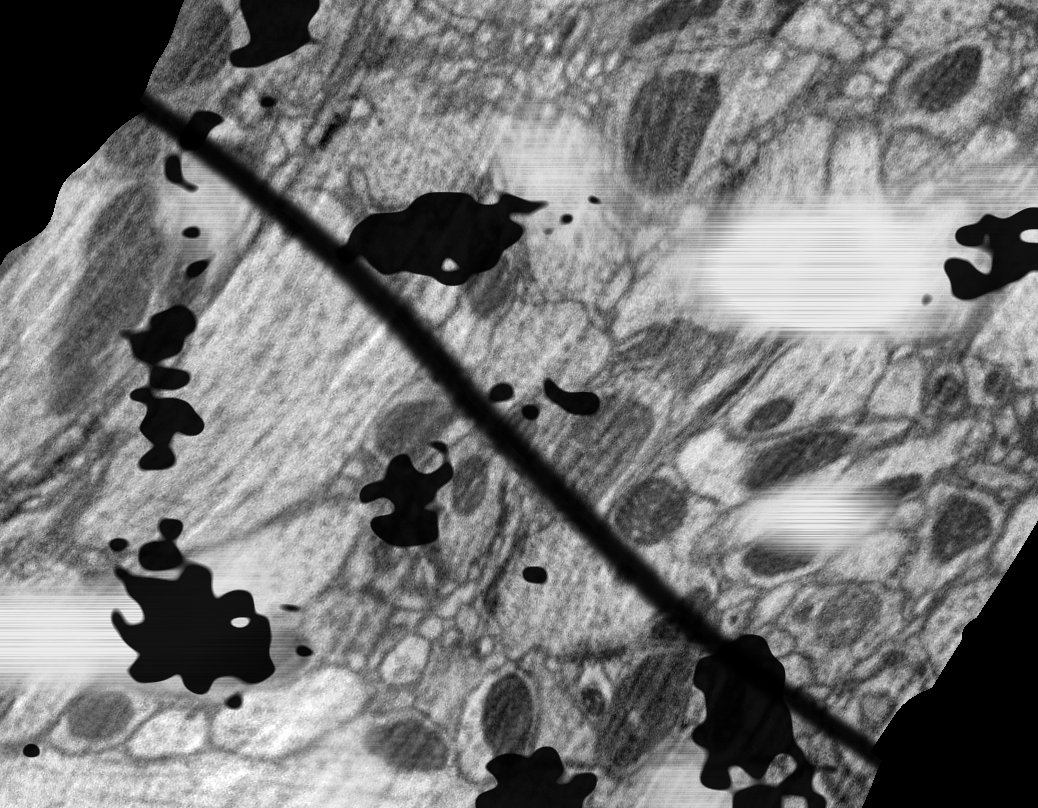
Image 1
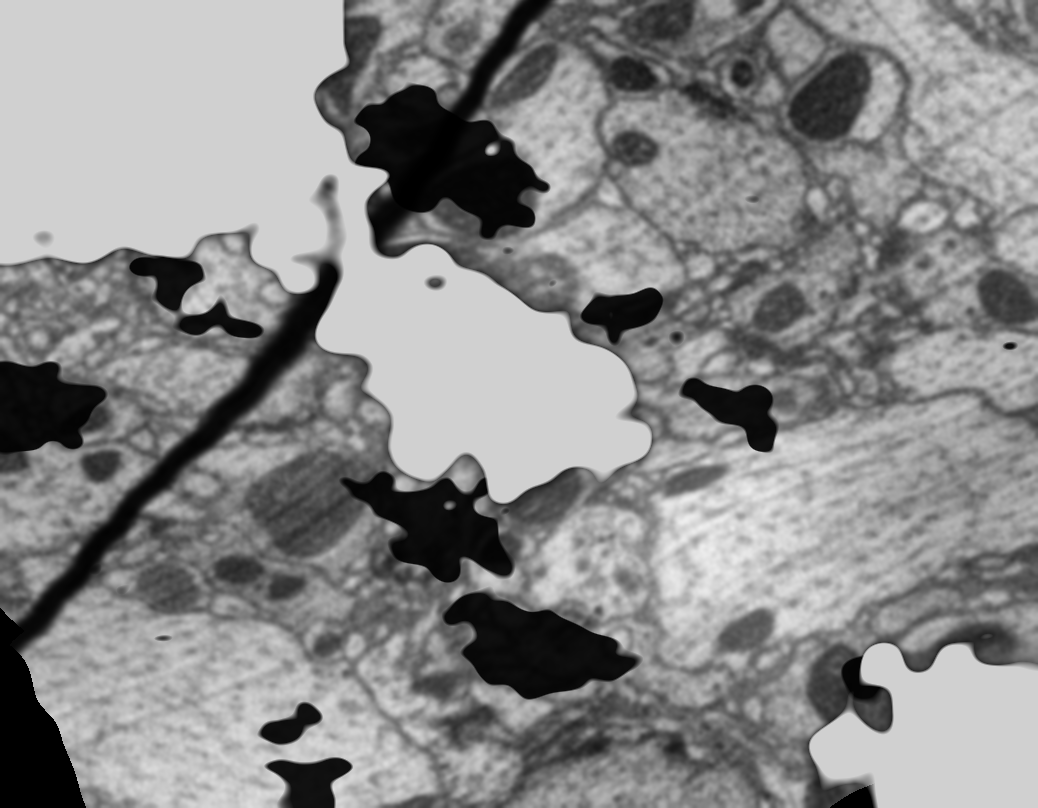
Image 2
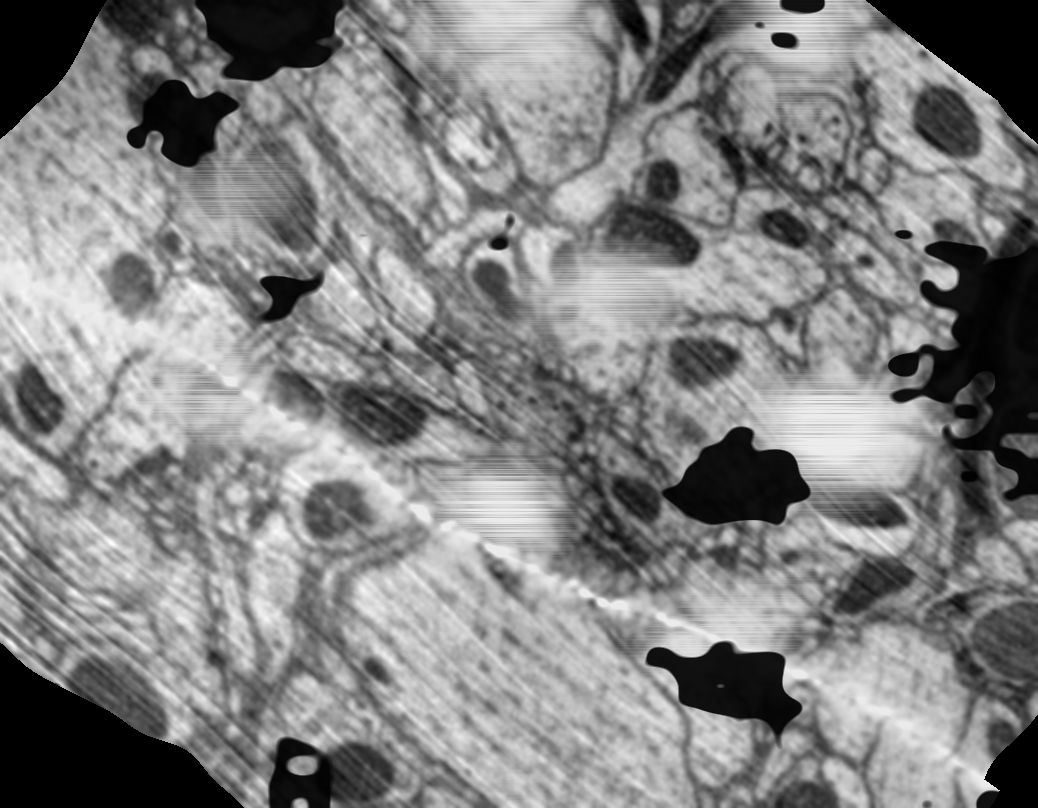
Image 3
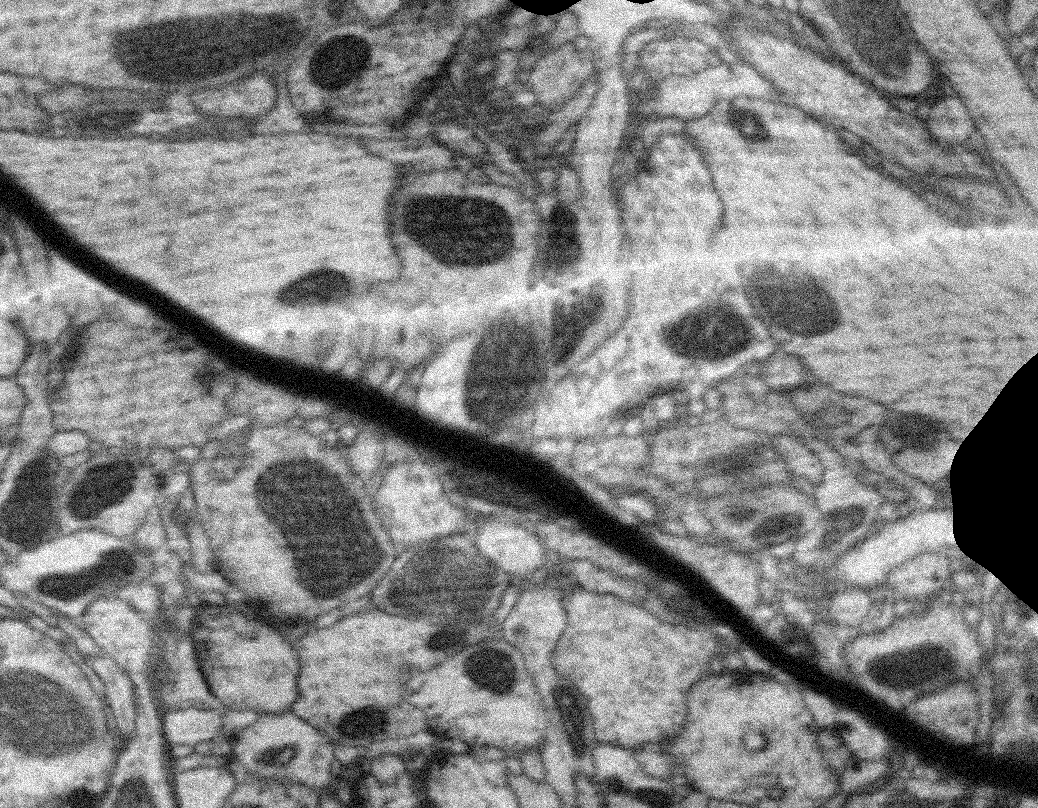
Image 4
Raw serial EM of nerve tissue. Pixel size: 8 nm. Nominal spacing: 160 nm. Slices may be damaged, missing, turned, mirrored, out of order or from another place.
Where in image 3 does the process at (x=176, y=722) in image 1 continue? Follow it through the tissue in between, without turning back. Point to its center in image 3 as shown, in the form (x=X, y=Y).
(x=854, y=800)

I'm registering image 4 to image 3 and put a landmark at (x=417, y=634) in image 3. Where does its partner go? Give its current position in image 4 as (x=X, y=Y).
(x=380, y=196)

